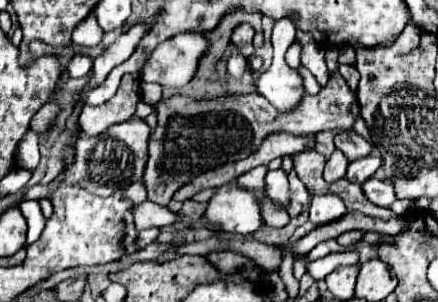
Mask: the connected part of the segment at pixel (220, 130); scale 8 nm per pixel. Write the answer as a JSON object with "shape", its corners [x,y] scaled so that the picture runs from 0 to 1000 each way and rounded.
{"shape":[[[760,245],[724,318],[692,318],[692,338],[664,371],[637,371],[591,311],[518,311],[486,331],[450,331],[400,311],[358,351],[358,424],[340,457],[340,530],[326,603],[345,669],[381,682],[390,649],[450,576],[518,536],[555,530],[578,510],[596,464],[623,437],[724,444],[737,430],[801,430],[820,391],[820,344],[783,252]]]}

